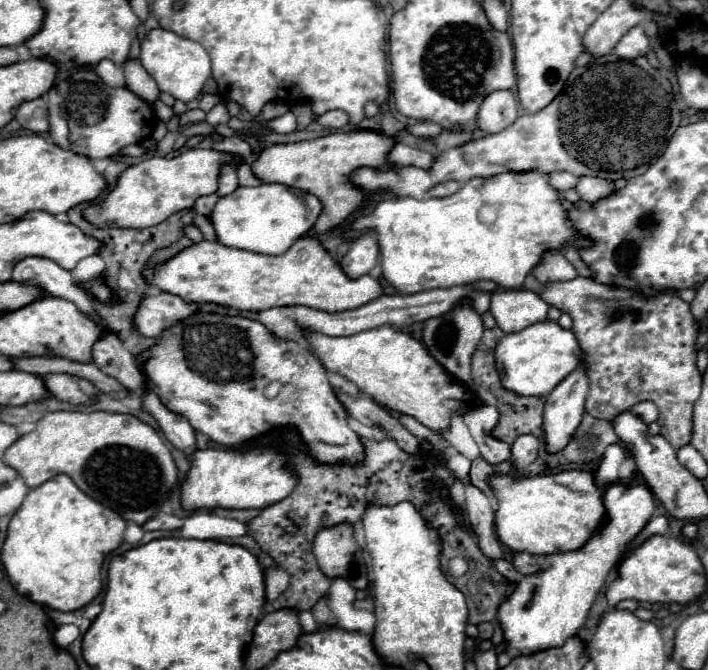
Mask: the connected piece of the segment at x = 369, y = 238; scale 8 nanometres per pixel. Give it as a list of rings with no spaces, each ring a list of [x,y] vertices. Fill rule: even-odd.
[[[363,233],[351,241],[351,249],[341,259],[341,269],[349,279],[357,279],[367,275],[375,267],[377,259],[379,259],[377,239],[369,233]]]

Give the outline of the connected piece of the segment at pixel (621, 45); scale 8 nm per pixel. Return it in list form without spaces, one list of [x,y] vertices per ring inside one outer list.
[[[633,27],[615,47],[615,53],[621,59],[635,59],[641,55],[647,55],[651,51],[651,43],[649,37],[645,35],[643,27]]]

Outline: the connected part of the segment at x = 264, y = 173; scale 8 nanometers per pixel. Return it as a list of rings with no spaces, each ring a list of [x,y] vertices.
[[[339,131],[299,143],[267,145],[253,161],[251,169],[263,183],[281,183],[315,195],[323,203],[323,213],[317,217],[315,229],[319,233],[327,233],[365,203],[365,193],[357,191],[357,187],[349,187],[349,179],[345,179],[345,175],[357,167],[391,167],[387,163],[387,153],[393,143],[395,141],[391,137],[377,131]]]

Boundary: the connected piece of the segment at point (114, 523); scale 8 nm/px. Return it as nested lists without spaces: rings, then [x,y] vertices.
[[[57,475],[31,489],[9,521],[1,563],[11,585],[31,601],[57,611],[77,611],[99,595],[105,555],[121,545],[125,527],[121,515],[87,497],[67,475]]]

